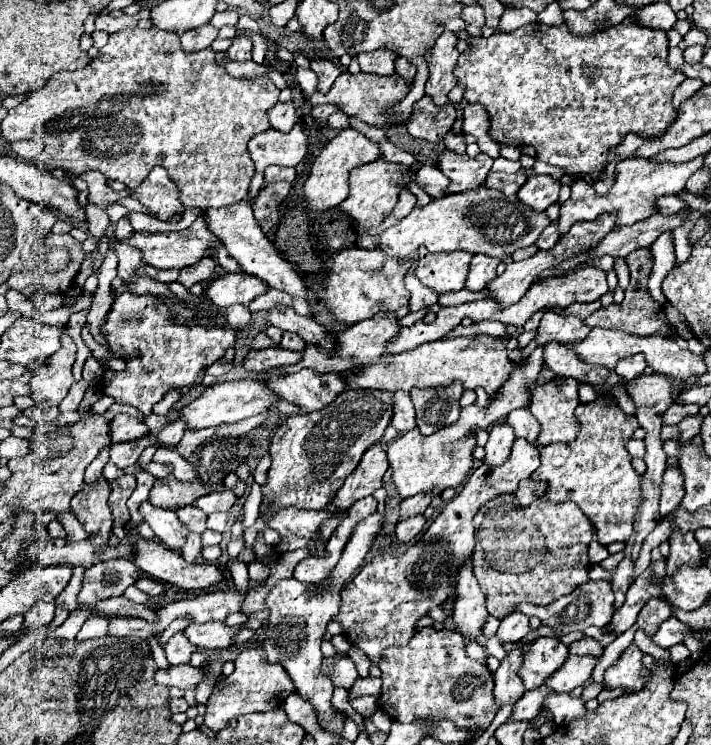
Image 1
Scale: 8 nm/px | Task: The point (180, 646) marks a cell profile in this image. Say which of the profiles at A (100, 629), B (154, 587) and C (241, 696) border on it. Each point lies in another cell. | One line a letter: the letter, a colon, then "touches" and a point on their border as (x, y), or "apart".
A: apart
B: apart
C: apart

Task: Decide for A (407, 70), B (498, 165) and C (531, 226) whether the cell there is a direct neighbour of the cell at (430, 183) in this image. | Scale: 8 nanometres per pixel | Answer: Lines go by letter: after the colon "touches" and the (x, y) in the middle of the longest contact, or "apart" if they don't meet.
A: apart
B: apart
C: touches (441, 197)

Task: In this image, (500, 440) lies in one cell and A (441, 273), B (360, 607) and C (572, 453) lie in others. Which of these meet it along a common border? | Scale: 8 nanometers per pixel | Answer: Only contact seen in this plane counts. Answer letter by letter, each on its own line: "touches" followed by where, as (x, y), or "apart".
A: apart
B: touches (504, 460)
C: apart

